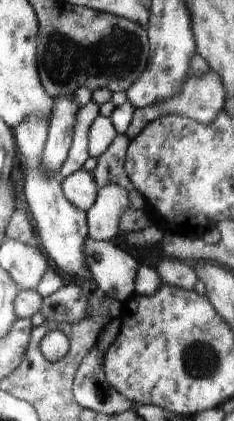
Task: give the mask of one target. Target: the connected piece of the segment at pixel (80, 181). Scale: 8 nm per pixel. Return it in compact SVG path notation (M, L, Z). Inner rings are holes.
M84 168L65 177L61 181L61 187L66 199L83 212L94 205L99 190L94 183L93 174Z

